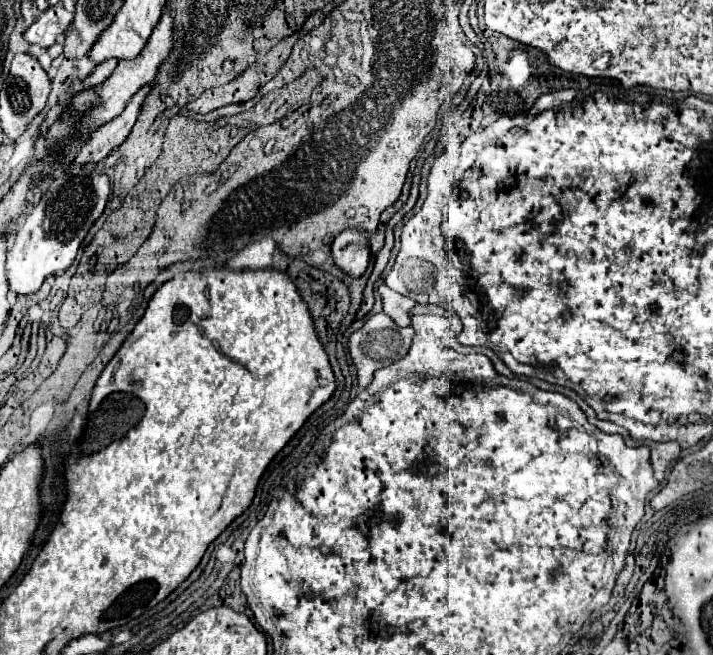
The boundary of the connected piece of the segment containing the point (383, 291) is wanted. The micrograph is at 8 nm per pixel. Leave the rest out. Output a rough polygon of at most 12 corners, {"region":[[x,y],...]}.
{"region":[[380,284],[384,314],[400,328],[410,326],[412,298]]}

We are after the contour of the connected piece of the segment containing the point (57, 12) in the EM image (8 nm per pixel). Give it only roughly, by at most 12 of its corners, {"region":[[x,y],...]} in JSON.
{"region":[[56,4],[24,32],[30,44],[48,48],[68,30],[74,12]]}

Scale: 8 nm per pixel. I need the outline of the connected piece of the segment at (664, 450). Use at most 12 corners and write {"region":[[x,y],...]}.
{"region":[[648,442],[656,480],[680,456],[678,442]]}

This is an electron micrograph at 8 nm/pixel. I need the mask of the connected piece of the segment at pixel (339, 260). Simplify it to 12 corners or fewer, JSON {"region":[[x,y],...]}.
{"region":[[356,230],[338,234],[332,260],[348,276],[368,268],[370,236]]}

